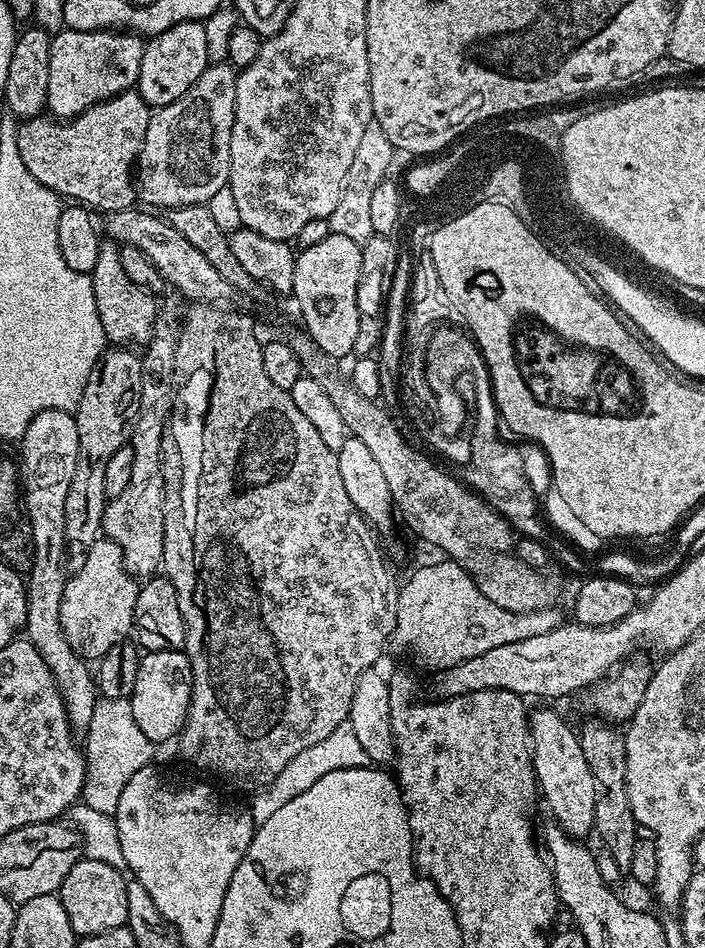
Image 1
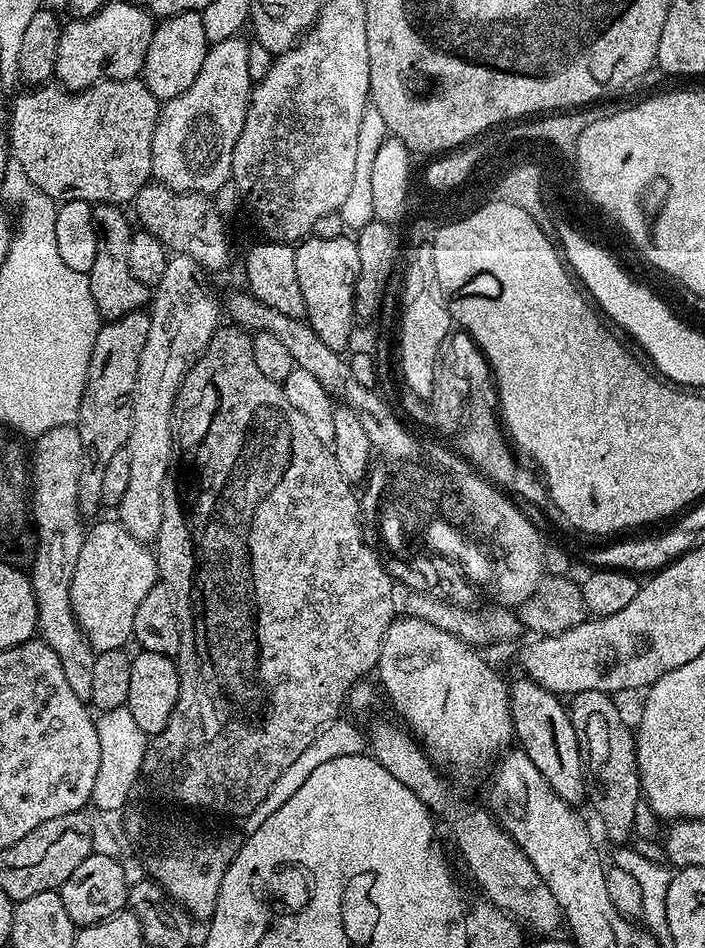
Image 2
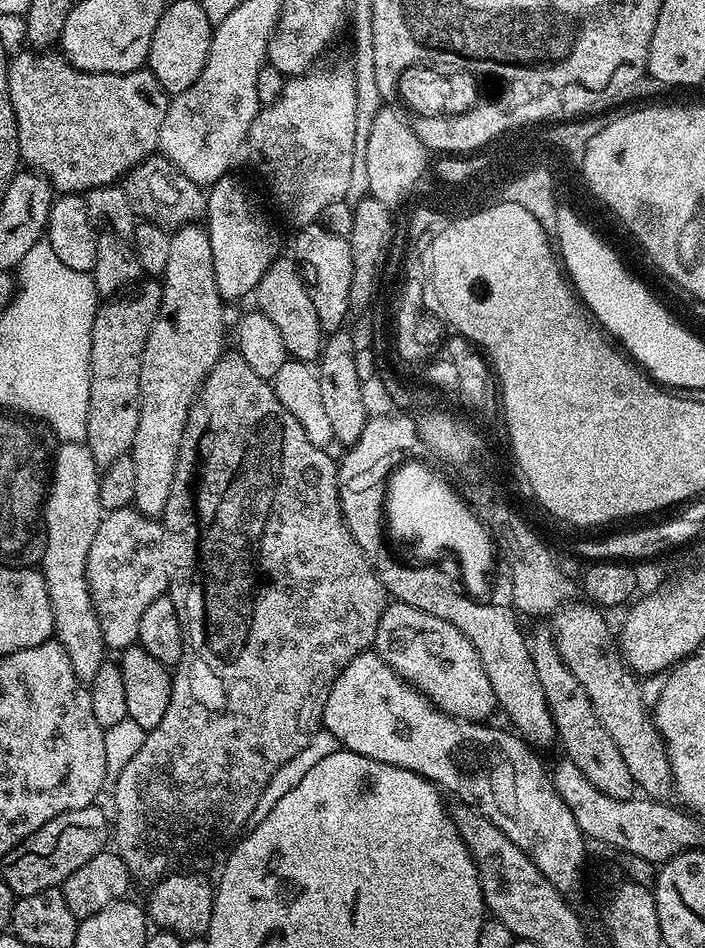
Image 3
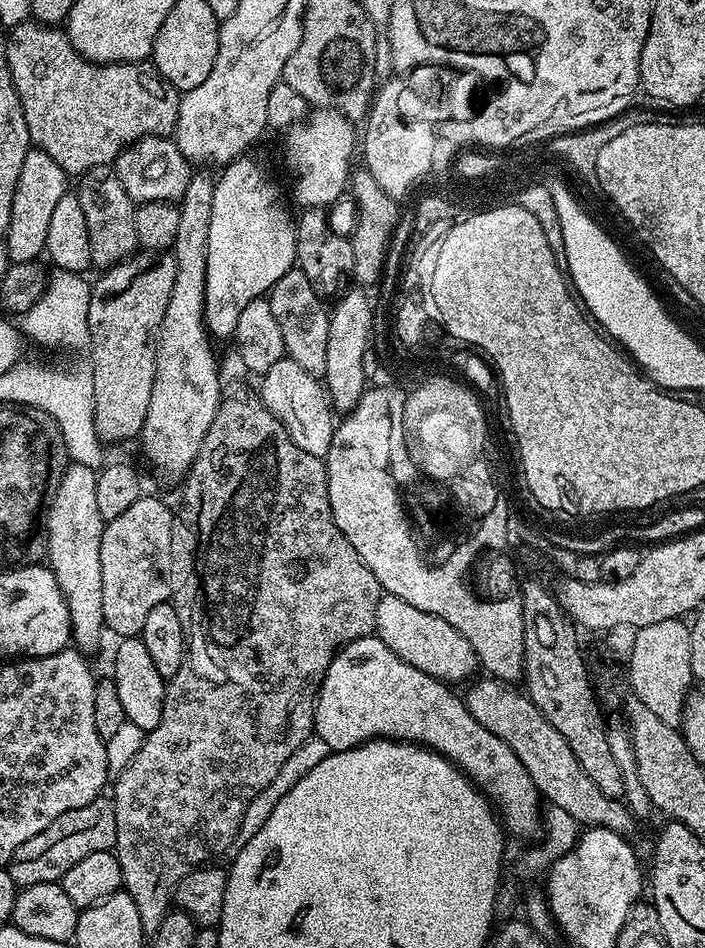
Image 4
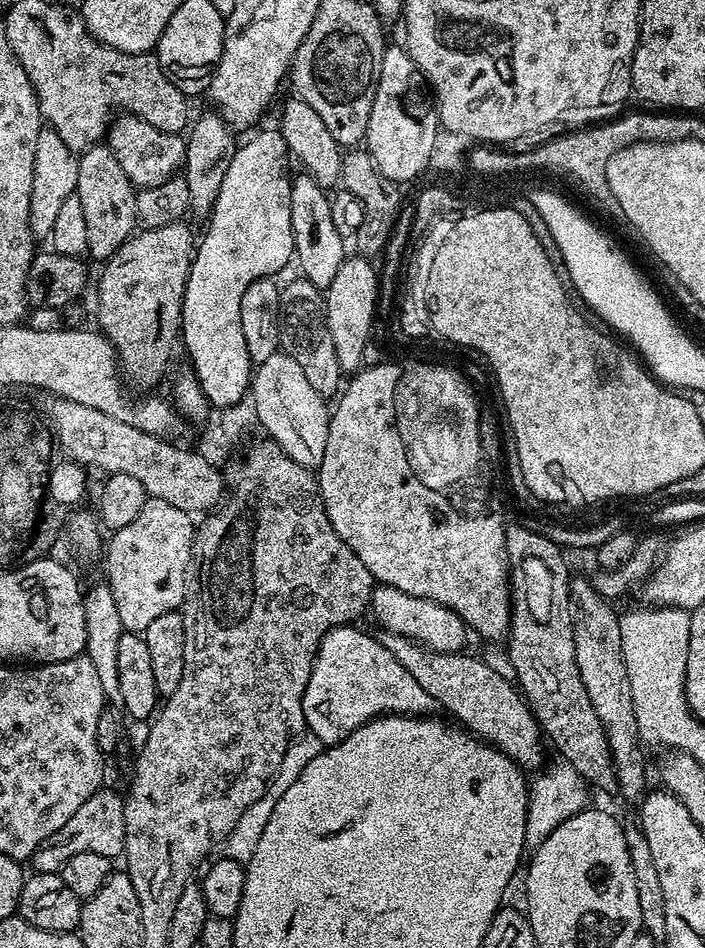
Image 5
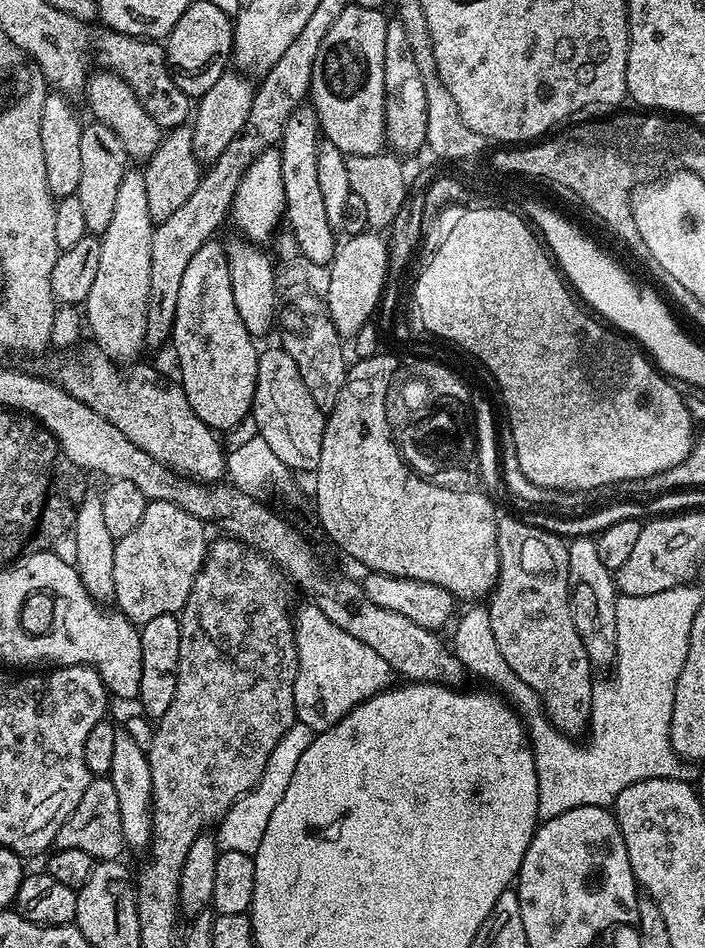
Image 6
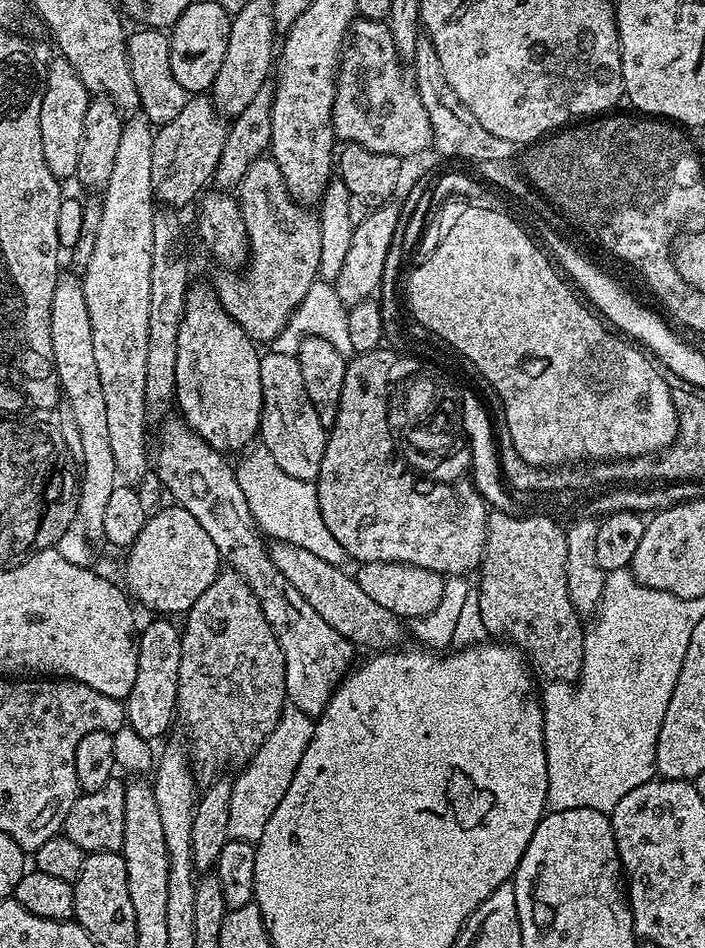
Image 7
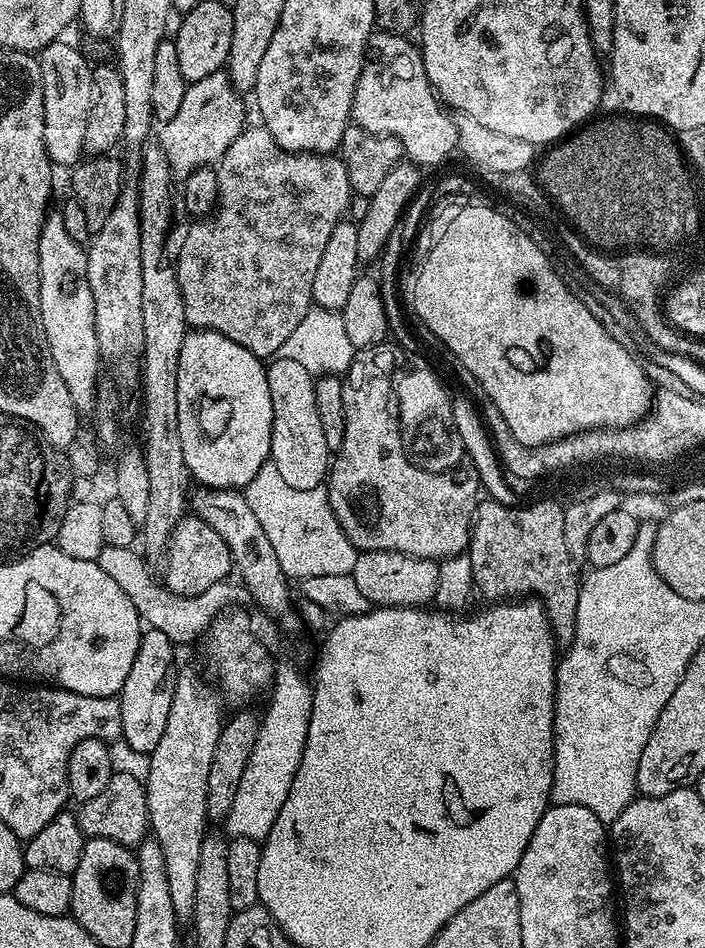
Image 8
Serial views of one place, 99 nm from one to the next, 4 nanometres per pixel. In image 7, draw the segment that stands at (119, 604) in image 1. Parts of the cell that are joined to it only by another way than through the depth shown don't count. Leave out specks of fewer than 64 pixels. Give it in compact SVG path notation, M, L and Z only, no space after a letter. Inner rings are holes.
M171 507L149 515L142 526L142 534L126 549L128 557L124 560L123 583L131 599L137 605L153 608L156 614L186 614L222 571L218 546L214 546L210 534L202 530L198 518L194 518L190 510Z

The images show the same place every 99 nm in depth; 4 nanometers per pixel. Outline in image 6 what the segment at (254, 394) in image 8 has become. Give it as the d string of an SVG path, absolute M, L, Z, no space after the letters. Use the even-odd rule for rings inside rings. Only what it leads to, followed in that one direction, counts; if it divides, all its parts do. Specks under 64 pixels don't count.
M216 242L204 244L202 250L198 250L198 254L190 258L186 271L182 274L170 344L171 347L176 347L176 360L180 363L178 382L184 387L186 398L190 398L194 414L198 414L198 418L202 418L206 426L225 434L231 428L238 427L243 420L249 419L260 361L257 341L248 333L246 326L242 326L242 318L238 318L238 306L234 306L234 290L230 286L228 258L225 249L220 249Z

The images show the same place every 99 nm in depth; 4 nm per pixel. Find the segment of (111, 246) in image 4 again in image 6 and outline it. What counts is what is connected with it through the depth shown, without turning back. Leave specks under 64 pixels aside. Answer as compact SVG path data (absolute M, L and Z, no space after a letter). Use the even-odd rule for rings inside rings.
M88 122L81 127L80 133L82 134L80 154L82 175L75 196L82 205L89 233L102 234L106 226L110 226L110 218L114 218L118 186L122 186L122 178L125 172L129 171L130 161L126 154L126 146L122 146L118 134L114 134L110 126Z

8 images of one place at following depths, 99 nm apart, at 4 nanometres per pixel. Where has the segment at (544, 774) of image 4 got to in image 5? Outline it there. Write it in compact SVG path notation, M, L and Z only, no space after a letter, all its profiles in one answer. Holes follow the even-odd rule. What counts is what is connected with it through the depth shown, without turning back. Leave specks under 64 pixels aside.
M381 631L378 638L382 646L386 646L386 650L390 650L390 654L402 662L402 666L406 666L422 690L430 694L432 701L439 707L441 704L449 712L447 715L473 736L499 748L525 770L539 769L545 763L545 741L542 739L540 723L536 721L519 687L513 681L502 678L502 674L498 674L498 670L494 670L487 659L484 661L476 656L467 656L464 650L439 652L393 632Z

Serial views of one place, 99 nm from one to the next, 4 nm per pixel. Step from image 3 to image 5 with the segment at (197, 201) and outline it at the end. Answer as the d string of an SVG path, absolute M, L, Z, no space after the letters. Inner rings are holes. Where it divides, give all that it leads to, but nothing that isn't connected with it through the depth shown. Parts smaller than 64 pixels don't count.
M120 114L108 126L106 143L114 158L118 158L118 166L126 173L126 178L137 189L158 186L170 177L177 175L184 166L183 135L166 130L158 130L158 126L150 126L141 116Z

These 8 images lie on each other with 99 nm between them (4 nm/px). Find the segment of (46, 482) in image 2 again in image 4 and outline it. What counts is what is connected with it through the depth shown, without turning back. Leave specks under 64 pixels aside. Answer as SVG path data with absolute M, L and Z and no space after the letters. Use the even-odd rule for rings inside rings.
M69 463L64 473L59 473L55 508L52 511L52 548L47 553L46 564L52 569L56 581L66 598L72 626L71 643L76 651L85 654L96 652L106 637L102 614L102 534L106 521L98 514L97 469L82 464Z

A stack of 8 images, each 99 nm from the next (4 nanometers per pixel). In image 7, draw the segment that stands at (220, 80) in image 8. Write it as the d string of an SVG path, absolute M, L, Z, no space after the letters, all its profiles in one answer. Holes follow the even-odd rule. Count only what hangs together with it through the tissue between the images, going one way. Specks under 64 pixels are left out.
M196 94L188 99L173 120L155 129L154 155L150 157L153 197L161 205L177 210L191 205L213 183L227 133L225 117L207 95Z

